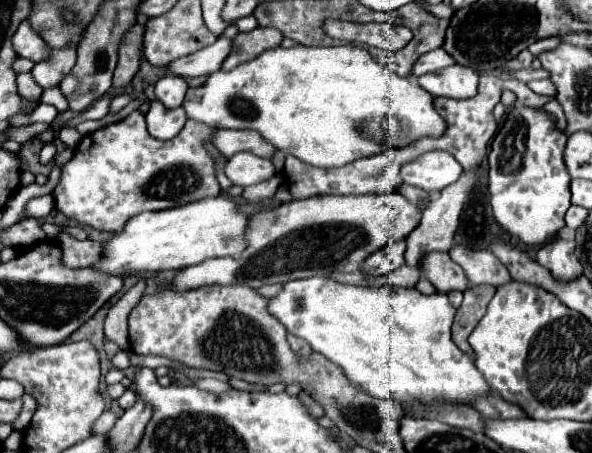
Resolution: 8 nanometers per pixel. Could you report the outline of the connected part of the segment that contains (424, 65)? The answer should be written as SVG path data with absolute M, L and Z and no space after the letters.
M437 48L437 50L431 50L423 56L419 56L419 62L413 66L413 76L419 78L421 74L437 72L437 70L443 70L443 68L453 66L453 64L455 64L455 60L443 48Z

